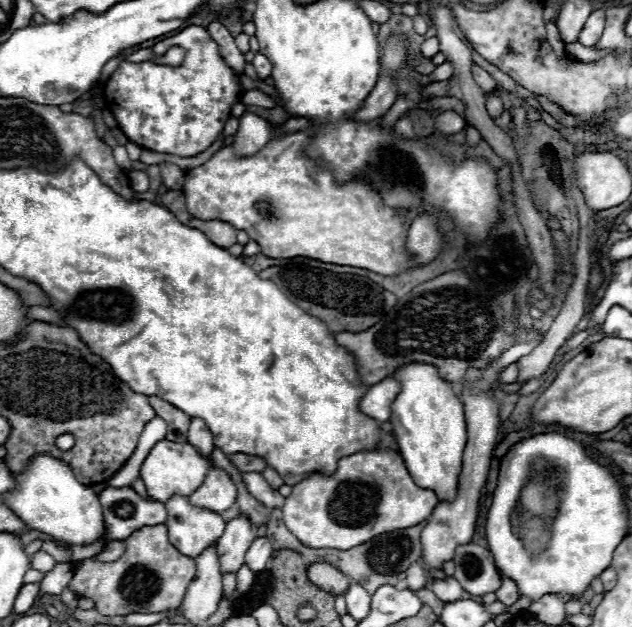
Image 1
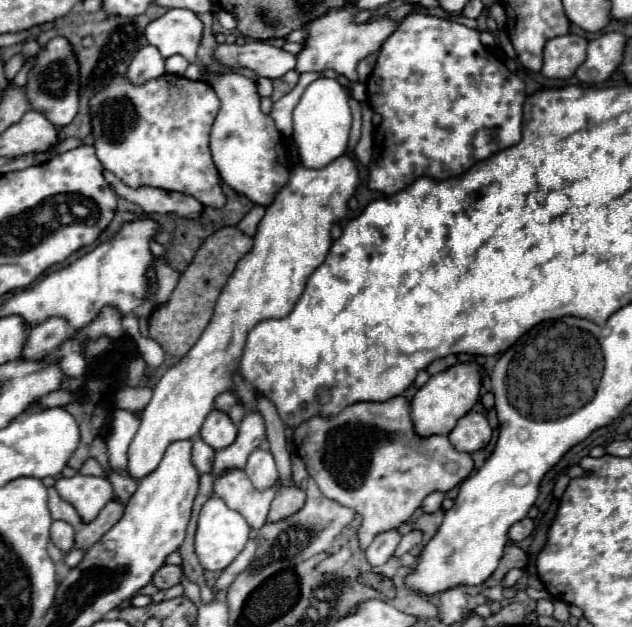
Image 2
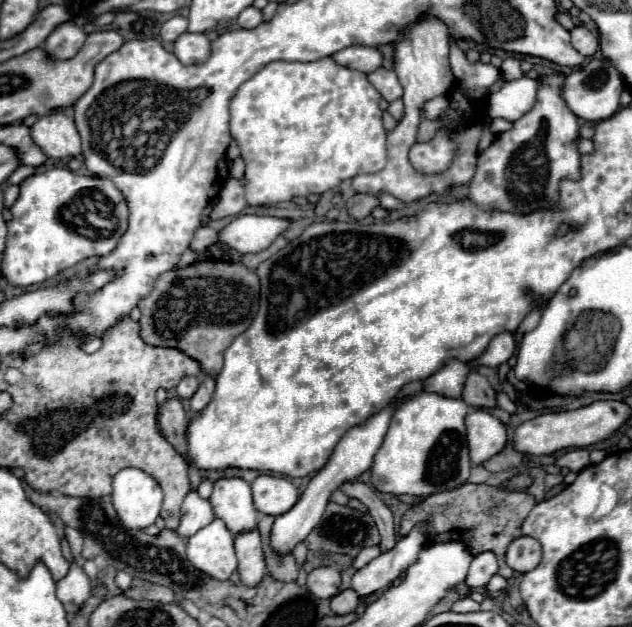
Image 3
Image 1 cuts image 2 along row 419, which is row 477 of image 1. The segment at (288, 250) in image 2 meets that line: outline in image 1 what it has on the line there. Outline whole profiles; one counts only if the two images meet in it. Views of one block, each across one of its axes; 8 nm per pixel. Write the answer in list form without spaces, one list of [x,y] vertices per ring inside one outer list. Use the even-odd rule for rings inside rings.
[[[160,440],[146,456],[140,470],[140,478],[144,480],[150,498],[158,502],[168,502],[172,496],[190,496],[194,490],[198,490],[198,486],[202,486],[206,478],[208,466],[208,458],[202,458],[198,450],[194,450],[194,446],[190,446],[188,442],[178,444],[170,440]]]

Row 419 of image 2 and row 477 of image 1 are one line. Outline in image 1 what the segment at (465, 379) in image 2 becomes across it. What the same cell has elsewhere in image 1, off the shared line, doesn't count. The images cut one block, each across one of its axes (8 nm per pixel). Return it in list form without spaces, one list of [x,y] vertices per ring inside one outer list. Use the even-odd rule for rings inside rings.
[[[408,364],[392,374],[402,384],[402,392],[392,404],[392,426],[410,476],[418,486],[434,490],[440,502],[452,502],[458,494],[462,454],[466,446],[466,418],[456,386],[438,376],[430,364]]]

